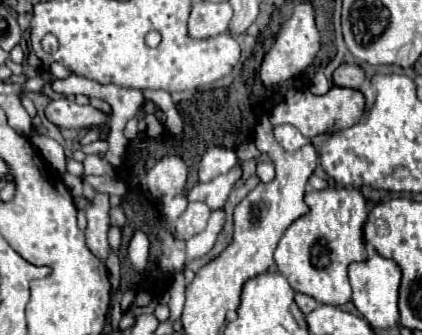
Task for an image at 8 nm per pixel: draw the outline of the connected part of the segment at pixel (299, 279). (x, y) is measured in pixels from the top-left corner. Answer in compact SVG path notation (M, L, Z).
M332 187L308 191L304 201L310 211L286 229L276 247L274 261L294 291L310 295L318 303L344 305L352 295L346 269L350 263L364 261L368 257L364 243L364 223L368 217L366 199L360 189Z

